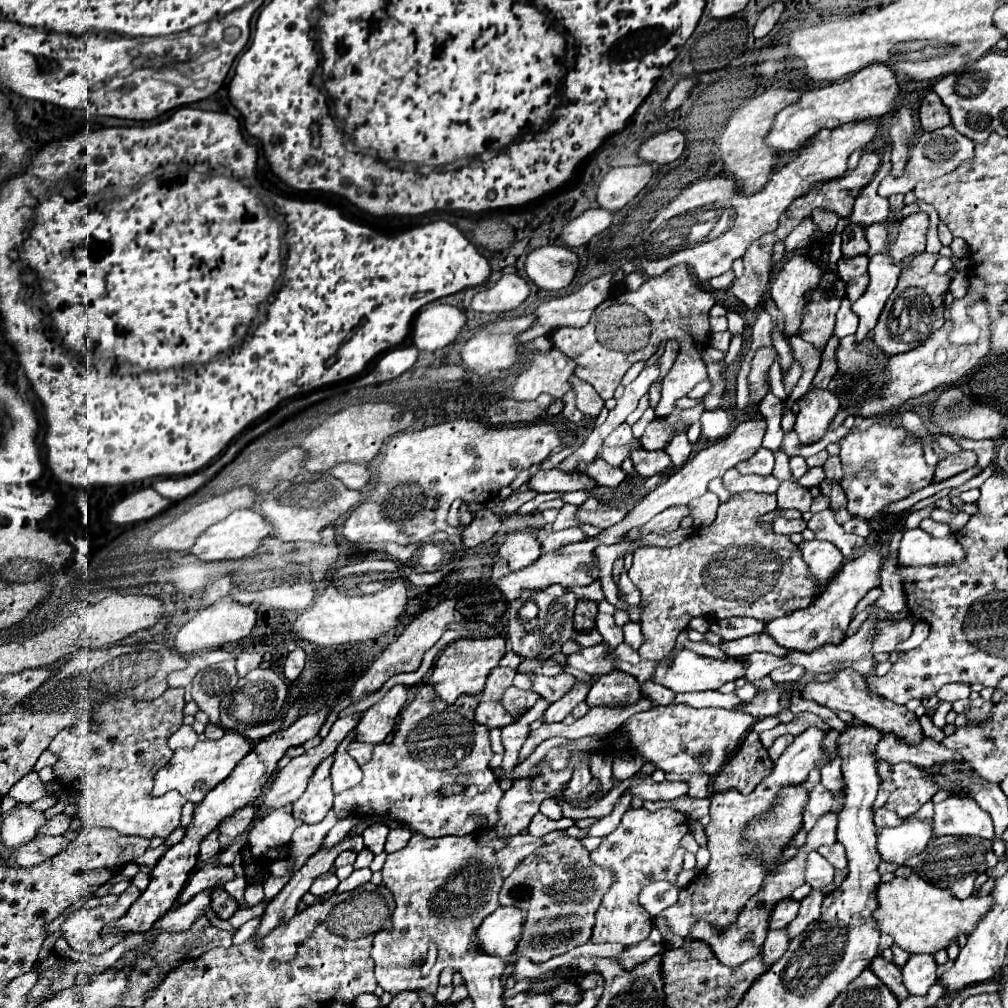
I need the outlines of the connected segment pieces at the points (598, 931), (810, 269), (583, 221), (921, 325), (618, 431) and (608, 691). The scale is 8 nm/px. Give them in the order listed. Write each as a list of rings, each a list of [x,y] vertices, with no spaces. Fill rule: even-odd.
[[[629,808],[621,824],[603,838],[601,846],[591,852],[591,860],[603,868],[609,868],[615,874],[615,880],[609,888],[609,892],[603,896],[601,908],[595,916],[595,930],[591,936],[591,942],[603,944],[603,942],[615,942],[621,946],[637,944],[645,940],[651,932],[651,916],[649,912],[639,904],[637,896],[639,892],[657,880],[665,880],[671,884],[677,884],[677,874],[683,868],[683,856],[685,850],[681,848],[681,838],[689,832],[687,817],[676,810],[664,809],[657,812],[649,812],[645,808]]]
[[[793,252],[793,256],[783,264],[783,270],[775,274],[769,294],[785,318],[787,338],[797,336],[801,316],[805,316],[807,294],[817,288],[821,274],[819,266],[807,260],[801,252]]]
[[[591,208],[587,212],[583,212],[581,216],[577,216],[575,220],[571,220],[561,234],[561,240],[565,242],[565,246],[569,248],[577,248],[587,244],[593,236],[601,234],[603,230],[607,230],[613,222],[613,212],[605,210],[605,208]]]
[[[923,252],[911,260],[911,264],[901,272],[901,280],[893,294],[889,296],[879,322],[873,330],[875,344],[885,350],[887,354],[903,354],[907,350],[917,348],[917,344],[923,344],[935,330],[939,330],[945,322],[945,294],[949,292],[949,276],[939,276],[933,272],[935,262],[939,260],[939,254]]]
[[[623,423],[607,436],[605,446],[623,446],[623,444],[631,444],[631,442],[635,442],[635,436],[631,434],[631,426]]]
[[[615,670],[611,674],[599,676],[585,700],[589,706],[627,706],[635,704],[641,698],[639,682],[621,670]]]

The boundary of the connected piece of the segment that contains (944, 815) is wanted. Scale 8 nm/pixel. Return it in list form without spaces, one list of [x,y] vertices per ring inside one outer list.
[[[951,796],[935,804],[935,836],[959,834],[959,836],[981,836],[995,838],[991,816],[979,808],[973,798]]]

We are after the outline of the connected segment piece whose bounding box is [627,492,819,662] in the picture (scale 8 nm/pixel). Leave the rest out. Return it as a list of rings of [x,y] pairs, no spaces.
[[[733,494],[719,506],[715,522],[705,528],[695,528],[683,544],[673,548],[645,546],[635,550],[633,564],[627,574],[641,592],[641,630],[645,636],[645,642],[639,648],[641,660],[659,662],[661,658],[671,654],[675,648],[675,638],[695,616],[707,616],[711,620],[749,616],[769,622],[781,616],[789,616],[789,612],[795,612],[799,608],[807,608],[813,602],[819,590],[809,578],[809,570],[801,558],[799,546],[795,546],[789,536],[769,530],[769,522],[761,518],[773,510],[777,510],[775,494]]]

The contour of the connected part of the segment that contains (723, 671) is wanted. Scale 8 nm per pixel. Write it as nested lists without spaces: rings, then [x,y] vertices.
[[[679,652],[671,666],[657,664],[653,682],[671,688],[673,692],[717,690],[725,682],[745,678],[745,660],[737,658],[705,658],[693,652]]]

